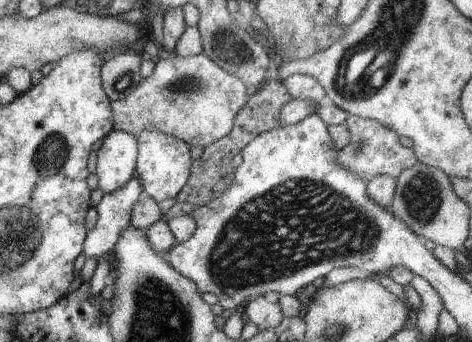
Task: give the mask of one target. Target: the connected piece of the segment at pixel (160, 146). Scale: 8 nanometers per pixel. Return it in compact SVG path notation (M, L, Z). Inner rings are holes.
M145 130L137 138L138 157L135 175L140 178L143 197L154 198L158 203L167 198L176 198L187 184L191 172L190 144L156 130Z

